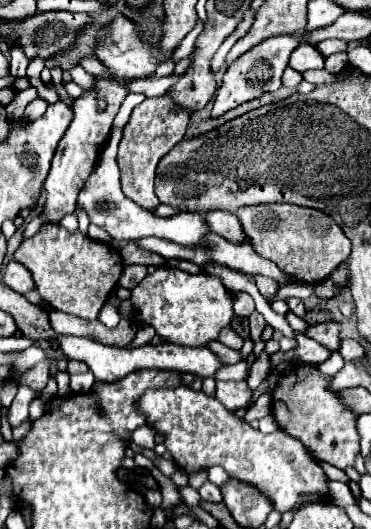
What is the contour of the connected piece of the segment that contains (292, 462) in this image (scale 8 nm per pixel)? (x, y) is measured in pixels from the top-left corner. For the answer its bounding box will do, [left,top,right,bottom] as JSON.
[136,385,328,513]

